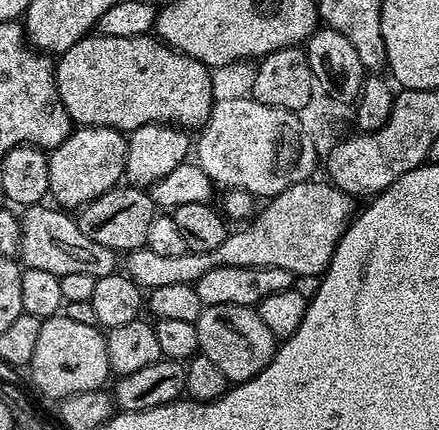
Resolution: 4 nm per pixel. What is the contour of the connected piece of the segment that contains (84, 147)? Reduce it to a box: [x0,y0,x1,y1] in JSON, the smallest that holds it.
[47,127,128,210]

